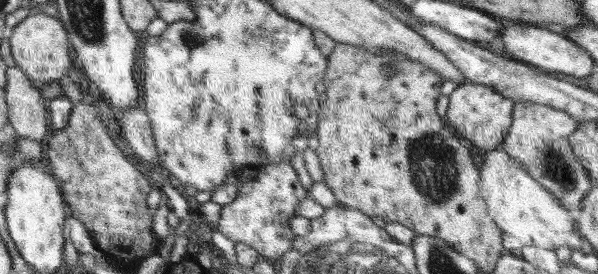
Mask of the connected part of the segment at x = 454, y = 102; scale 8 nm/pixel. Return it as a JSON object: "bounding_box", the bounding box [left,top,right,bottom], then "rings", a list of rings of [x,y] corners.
{"bounding_box":[445,80,513,151],"rings":[[[468,80],[455,88],[448,98],[445,120],[467,141],[486,151],[497,150],[502,145],[512,124],[513,99],[503,97],[491,87]]]}

